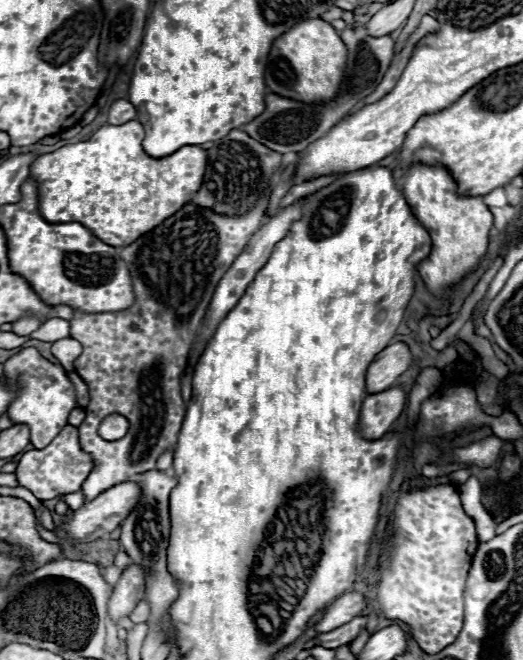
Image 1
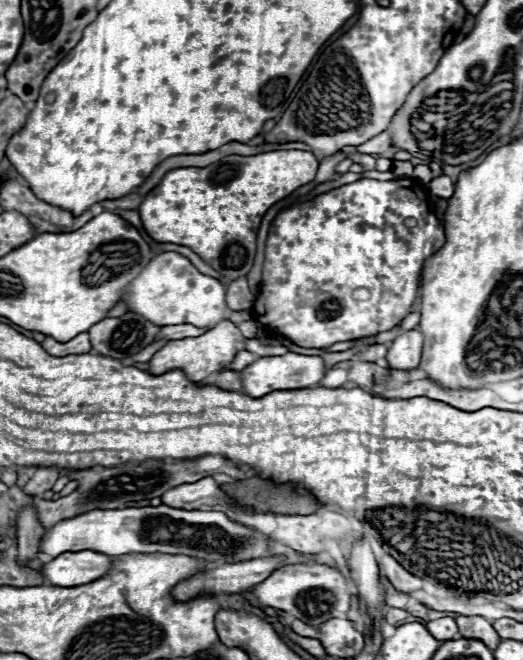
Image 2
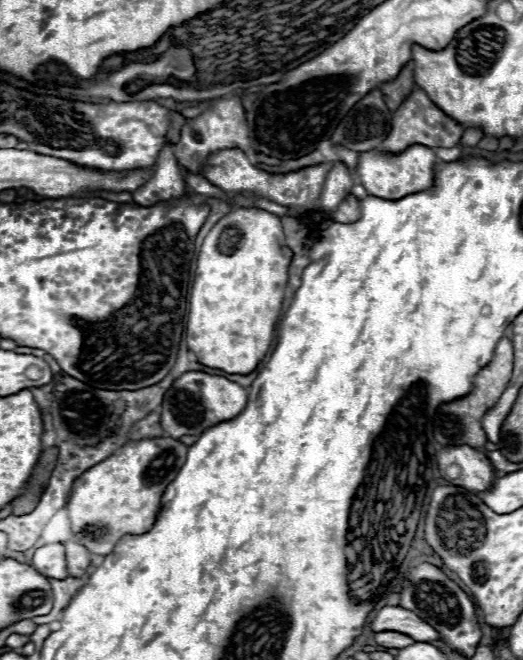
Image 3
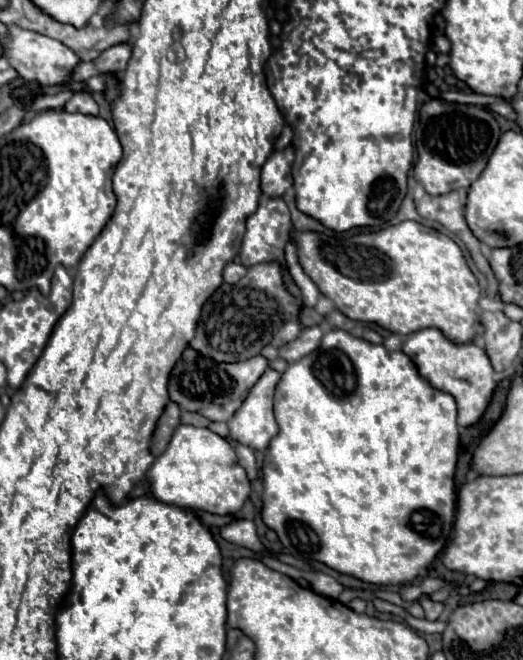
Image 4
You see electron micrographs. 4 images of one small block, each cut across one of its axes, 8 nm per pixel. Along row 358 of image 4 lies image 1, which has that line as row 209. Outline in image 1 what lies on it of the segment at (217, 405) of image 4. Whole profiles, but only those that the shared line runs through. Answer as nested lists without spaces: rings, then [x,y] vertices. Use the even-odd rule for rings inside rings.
[[[272,188],[262,194],[262,202],[258,202],[254,210],[236,214],[234,218],[188,202],[154,230],[122,248],[120,256],[130,266],[136,296],[130,308],[98,314],[74,310],[70,336],[84,346],[74,368],[88,384],[92,402],[86,406],[86,420],[78,426],[80,446],[94,462],[90,476],[82,484],[86,500],[96,498],[136,474],[154,470],[158,456],[176,444],[186,412],[180,396],[180,378],[194,336],[220,278],[244,250],[250,236],[262,226],[270,194]],[[110,414],[122,414],[130,422],[128,434],[114,442],[98,436],[102,418]]]

